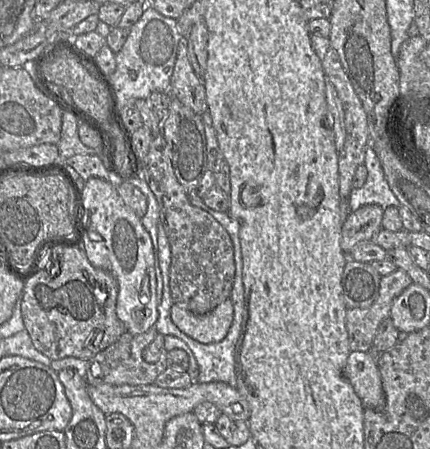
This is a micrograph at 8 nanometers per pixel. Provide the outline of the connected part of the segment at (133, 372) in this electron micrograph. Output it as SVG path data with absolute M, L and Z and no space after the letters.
M155 327L141 334L125 332L119 339L88 360L88 371L85 379L89 385L111 384L111 385L149 385L154 384L156 378L168 367L168 352L161 350L160 357L156 363L148 363L143 359L144 349L152 343L157 335Z

